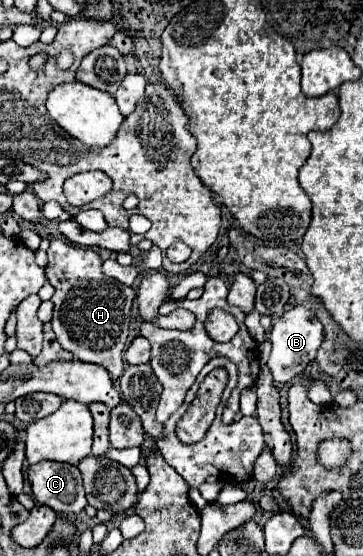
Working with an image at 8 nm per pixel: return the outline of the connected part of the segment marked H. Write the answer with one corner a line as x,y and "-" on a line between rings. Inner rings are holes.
49,232
43,238
49,238
51,242
47,250
49,264
45,268
45,274
47,280
55,286
55,294
51,298
51,302
55,304
51,324
57,342
63,346
63,350
71,352
75,360
103,366
115,382
125,370
123,350
129,336
135,290
105,276
101,270
101,256
95,250
73,246
71,242
55,238

